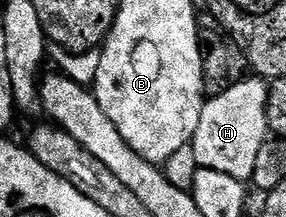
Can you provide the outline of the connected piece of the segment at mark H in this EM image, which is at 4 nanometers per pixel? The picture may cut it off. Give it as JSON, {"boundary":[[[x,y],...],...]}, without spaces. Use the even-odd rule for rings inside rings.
{"boundary":[[[260,78],[239,80],[230,90],[219,92],[218,95],[205,99],[202,118],[198,118],[198,130],[192,136],[192,149],[198,158],[201,168],[222,170],[239,180],[248,182],[253,179],[257,162],[264,152],[264,139],[269,139],[268,130],[268,90],[269,85]]]}

